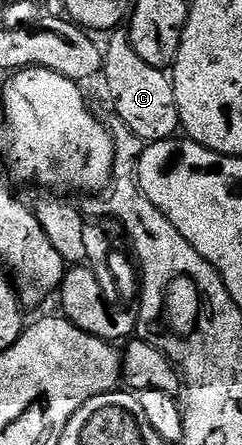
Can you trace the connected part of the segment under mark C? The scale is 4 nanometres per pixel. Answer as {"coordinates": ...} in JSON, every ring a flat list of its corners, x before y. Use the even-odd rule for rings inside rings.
{"coordinates":[[115,32,105,42,102,73,107,74,107,90,115,105,114,117,124,122,144,143,160,142,180,129,175,83,166,69,145,64,126,33]]}

